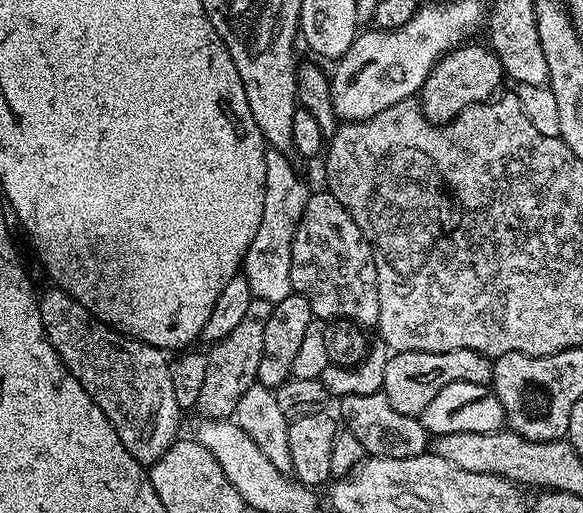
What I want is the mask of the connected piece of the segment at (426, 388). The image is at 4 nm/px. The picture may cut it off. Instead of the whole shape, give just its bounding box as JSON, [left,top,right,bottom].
[383,351,493,417]

